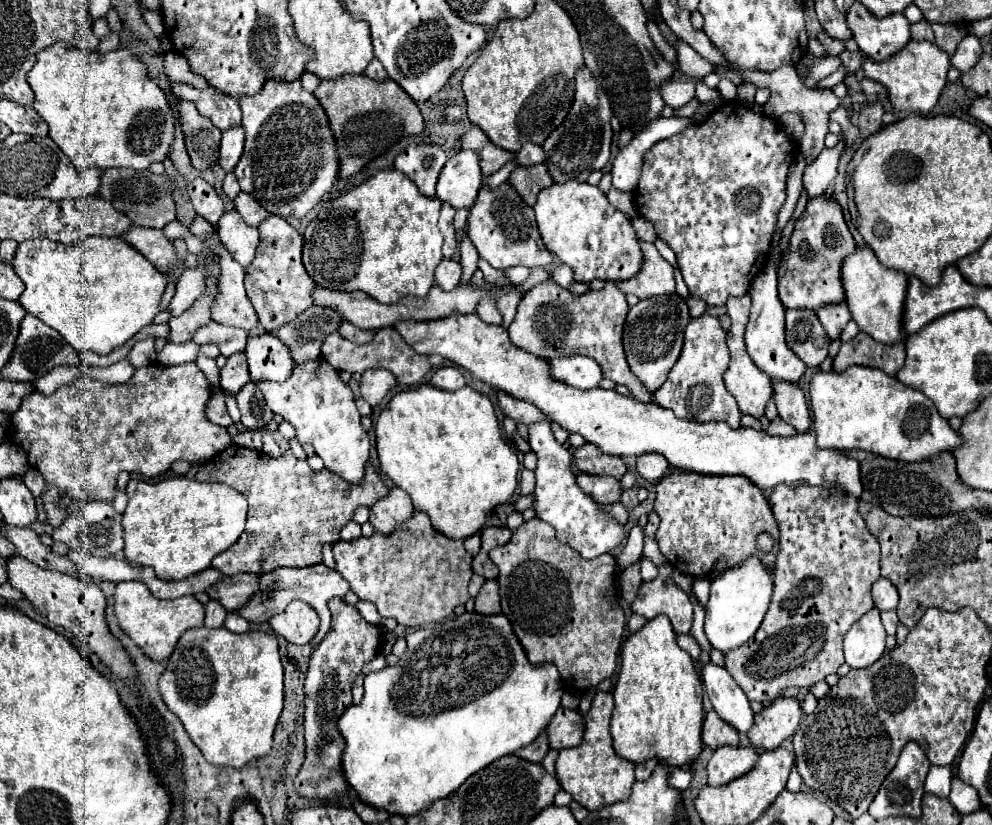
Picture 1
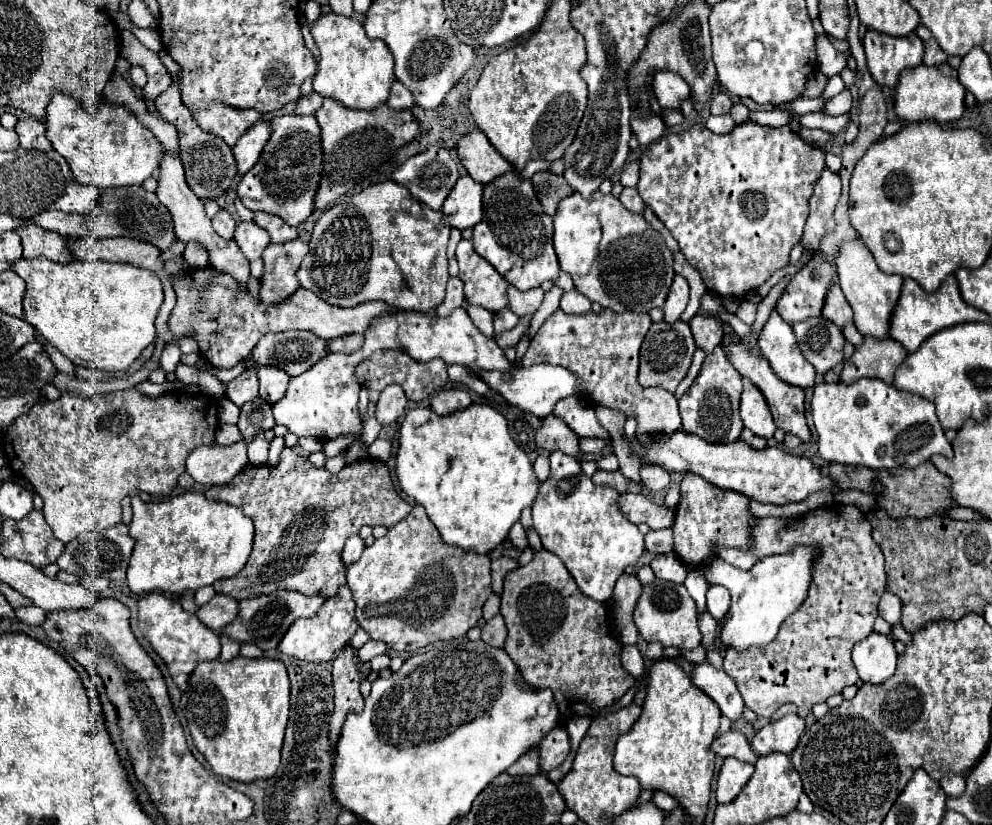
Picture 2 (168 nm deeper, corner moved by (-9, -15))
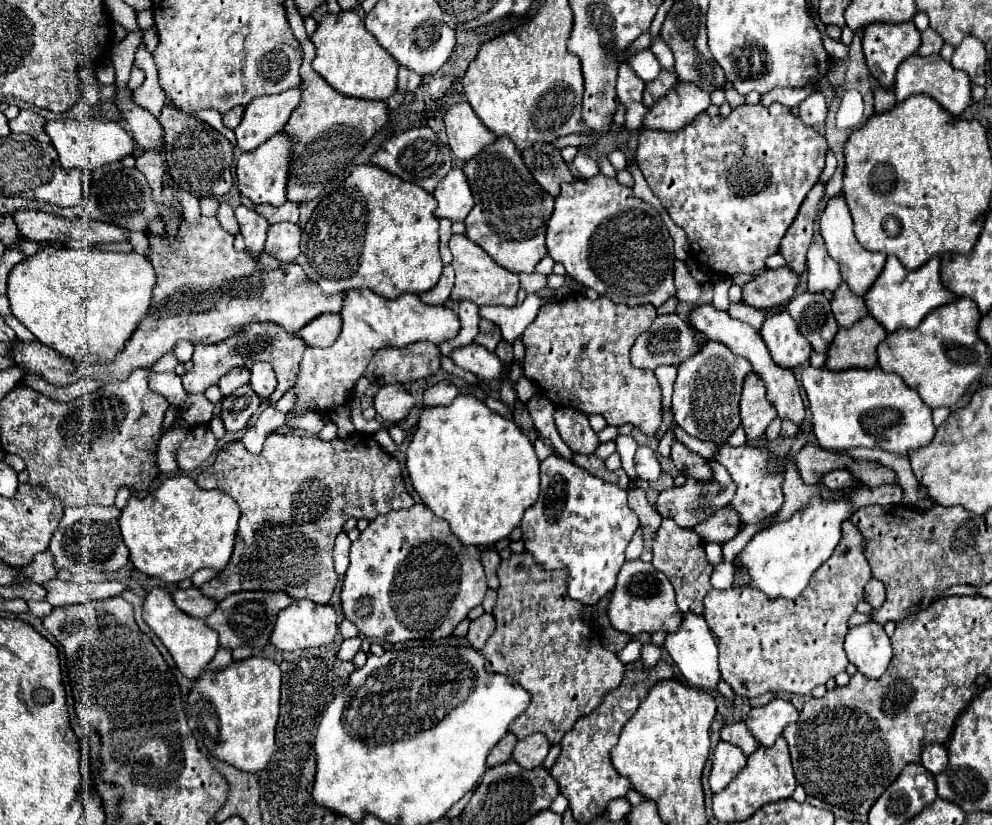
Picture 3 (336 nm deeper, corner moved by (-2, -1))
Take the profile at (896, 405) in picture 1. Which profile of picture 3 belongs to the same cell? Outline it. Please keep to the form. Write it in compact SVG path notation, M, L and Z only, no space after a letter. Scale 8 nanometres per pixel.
M804 367L802 385L808 395L814 435L824 449L852 449L852 447L880 447L906 455L908 449L928 445L936 433L930 407L924 405L920 395L906 387L896 373L874 369L816 369Z

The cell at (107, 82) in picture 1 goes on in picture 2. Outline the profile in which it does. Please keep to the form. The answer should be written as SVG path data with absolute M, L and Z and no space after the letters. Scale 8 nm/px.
M53 91L47 105L45 125L47 139L51 141L53 149L67 159L75 179L83 185L95 185L99 189L141 185L153 175L165 155L163 145L147 127L139 123L133 111L129 111L125 105L109 103L103 97L101 107L91 113L73 95Z

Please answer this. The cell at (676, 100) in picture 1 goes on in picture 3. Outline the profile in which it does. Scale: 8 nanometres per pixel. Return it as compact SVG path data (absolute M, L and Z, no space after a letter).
M644 49L644 51L638 51L634 55L628 57L628 65L632 67L632 71L644 81L654 81L658 75L660 75L660 61L656 59L656 55L650 51L650 49Z

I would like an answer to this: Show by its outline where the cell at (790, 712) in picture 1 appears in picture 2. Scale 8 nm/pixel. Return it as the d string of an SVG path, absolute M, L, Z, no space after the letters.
M785 715L759 729L751 741L751 747L757 755L769 755L775 751L791 755L803 731L805 721L799 715Z

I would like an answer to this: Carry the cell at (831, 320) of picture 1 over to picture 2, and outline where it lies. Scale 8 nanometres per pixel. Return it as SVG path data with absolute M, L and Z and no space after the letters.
M835 283L825 299L825 307L823 307L823 317L829 319L831 323L837 323L837 327L841 327L841 331L845 329L845 323L853 321L853 309L847 303L841 287Z

